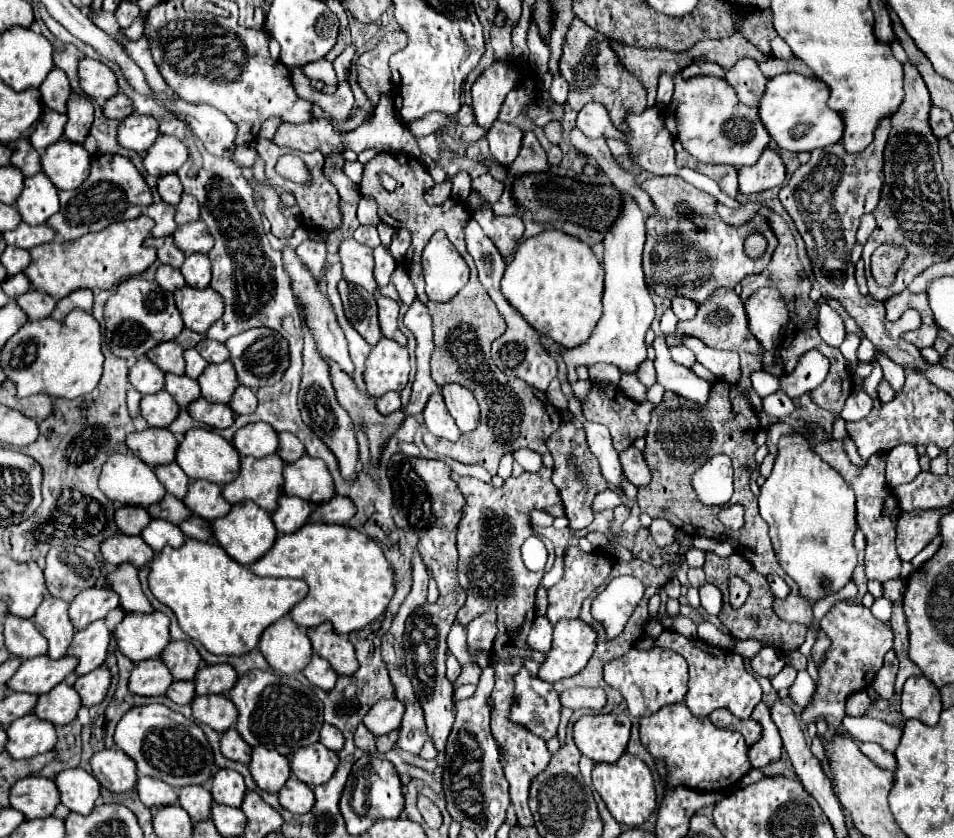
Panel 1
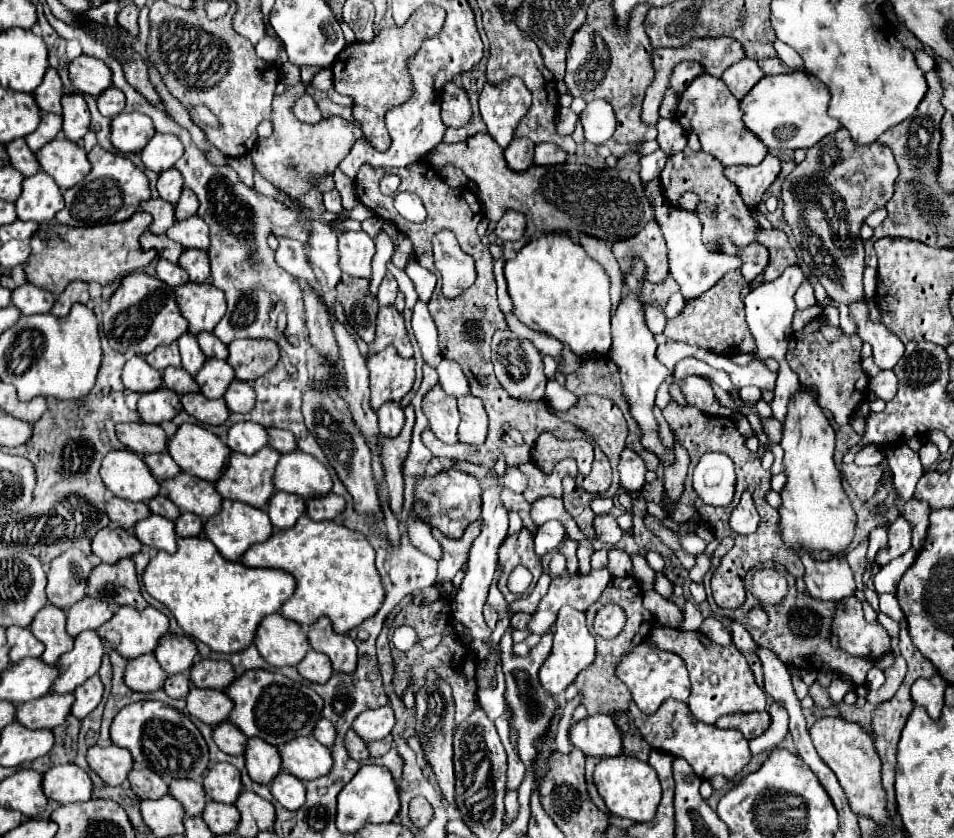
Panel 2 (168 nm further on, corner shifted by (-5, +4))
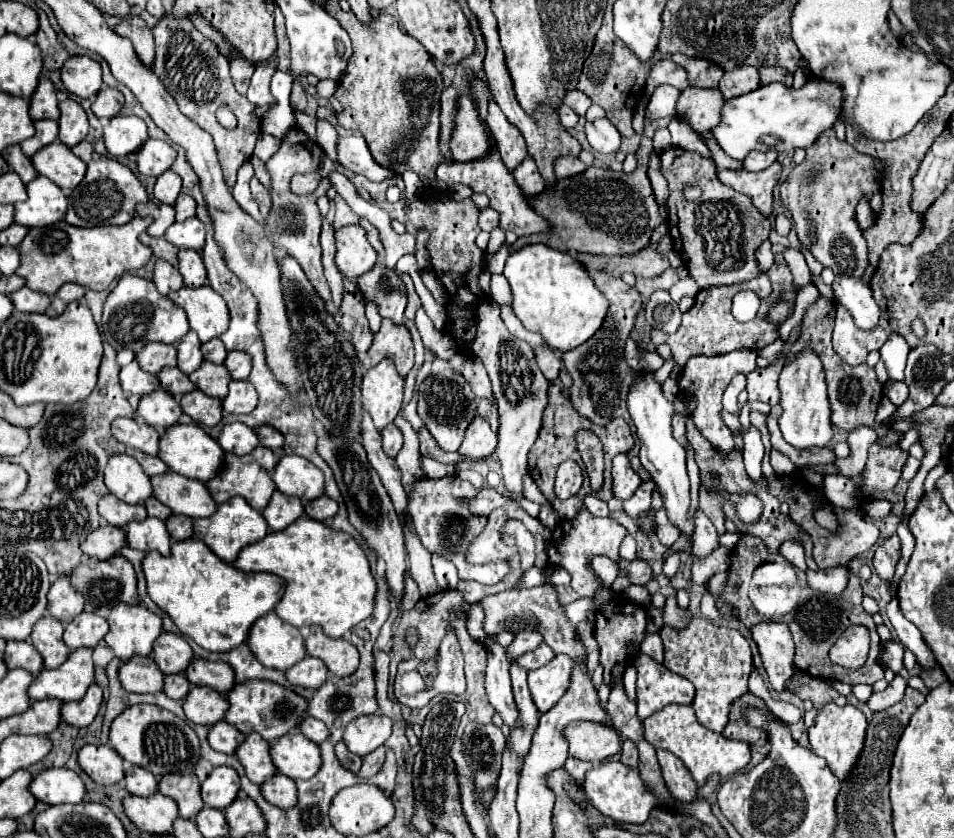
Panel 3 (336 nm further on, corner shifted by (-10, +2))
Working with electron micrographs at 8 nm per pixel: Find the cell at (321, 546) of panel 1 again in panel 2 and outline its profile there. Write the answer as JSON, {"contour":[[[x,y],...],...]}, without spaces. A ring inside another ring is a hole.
{"contour":[[[301,515],[291,529],[275,531],[265,543],[253,545],[241,557],[241,563],[249,567],[285,569],[295,577],[297,589],[285,607],[281,607],[281,615],[301,625],[329,617],[335,633],[347,633],[373,617],[385,599],[381,575],[375,565],[375,549],[363,533],[351,531],[335,521],[313,521]]]}

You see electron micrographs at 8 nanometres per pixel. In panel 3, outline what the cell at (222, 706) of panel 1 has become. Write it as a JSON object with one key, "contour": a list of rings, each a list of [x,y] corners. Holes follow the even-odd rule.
{"contour":[[[192,687],[184,697],[186,719],[196,725],[212,727],[222,721],[228,711],[228,701],[210,687]]]}

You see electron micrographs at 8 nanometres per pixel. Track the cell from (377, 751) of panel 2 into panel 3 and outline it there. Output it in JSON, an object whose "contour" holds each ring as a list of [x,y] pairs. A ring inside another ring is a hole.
{"contour":[[[386,747],[376,749],[372,755],[364,757],[364,759],[362,759],[362,767],[360,767],[360,771],[358,771],[358,777],[360,777],[360,779],[368,779],[368,777],[376,775],[376,773],[382,769],[382,765],[384,765],[384,753],[386,753]]]}

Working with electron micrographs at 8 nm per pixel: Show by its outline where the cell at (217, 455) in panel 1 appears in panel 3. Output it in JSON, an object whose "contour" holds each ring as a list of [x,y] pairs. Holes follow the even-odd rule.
{"contour":[[[178,423],[178,425],[172,425],[170,429],[166,429],[164,435],[160,437],[158,457],[168,465],[170,471],[174,471],[178,475],[184,475],[188,479],[198,479],[198,481],[206,483],[210,477],[214,477],[216,469],[220,467],[224,451],[198,425],[180,425]]]}

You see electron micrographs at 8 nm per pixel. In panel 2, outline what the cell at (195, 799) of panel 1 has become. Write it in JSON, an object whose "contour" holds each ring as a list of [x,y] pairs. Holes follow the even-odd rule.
{"contour":[[[173,779],[169,783],[169,793],[183,803],[187,815],[201,815],[209,801],[203,785],[189,779]]]}

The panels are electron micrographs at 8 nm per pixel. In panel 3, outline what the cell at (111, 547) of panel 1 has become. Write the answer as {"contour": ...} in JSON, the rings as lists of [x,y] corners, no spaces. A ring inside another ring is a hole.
{"contour":[[[108,523],[100,525],[82,541],[82,551],[96,559],[110,559],[114,553],[118,553],[126,543],[126,533],[118,527],[112,527]]]}

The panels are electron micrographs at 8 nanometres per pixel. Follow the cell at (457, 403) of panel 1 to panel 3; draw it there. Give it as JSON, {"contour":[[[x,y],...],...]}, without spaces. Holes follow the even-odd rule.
{"contour":[[[476,417],[468,431],[466,431],[466,437],[458,449],[458,453],[462,453],[464,457],[468,459],[474,459],[474,461],[480,461],[480,459],[486,459],[494,453],[496,449],[496,435],[494,431],[490,429],[488,421],[482,419],[482,417]]]}

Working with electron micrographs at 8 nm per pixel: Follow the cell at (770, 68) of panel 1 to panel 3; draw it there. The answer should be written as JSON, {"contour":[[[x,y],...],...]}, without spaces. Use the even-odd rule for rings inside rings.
{"contour":[[[762,67],[758,69],[758,75],[760,75],[760,85],[768,85],[768,83],[784,83],[786,87],[792,85],[792,75],[782,69],[782,67]]]}

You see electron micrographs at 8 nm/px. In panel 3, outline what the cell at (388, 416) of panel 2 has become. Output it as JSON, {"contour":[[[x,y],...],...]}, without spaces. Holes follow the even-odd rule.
{"contour":[[[392,423],[382,431],[382,449],[388,457],[396,457],[398,451],[402,449],[402,433],[398,431],[398,427]]]}

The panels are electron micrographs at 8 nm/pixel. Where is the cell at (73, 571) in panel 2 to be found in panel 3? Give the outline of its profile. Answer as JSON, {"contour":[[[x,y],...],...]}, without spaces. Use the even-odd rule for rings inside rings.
{"contour":[[[70,575],[60,577],[48,591],[48,613],[60,623],[72,621],[84,609],[84,597],[70,585]]]}

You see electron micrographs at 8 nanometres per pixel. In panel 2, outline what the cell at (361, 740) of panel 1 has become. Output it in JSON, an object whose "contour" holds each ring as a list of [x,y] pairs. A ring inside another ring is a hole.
{"contour":[[[349,729],[347,735],[345,735],[345,747],[347,747],[347,751],[353,759],[357,759],[357,761],[369,759],[367,743],[363,739],[357,739],[357,735],[353,735],[353,729]]]}

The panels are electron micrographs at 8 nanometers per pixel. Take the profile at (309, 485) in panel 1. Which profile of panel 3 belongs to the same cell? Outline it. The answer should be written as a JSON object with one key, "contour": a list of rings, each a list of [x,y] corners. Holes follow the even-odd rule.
{"contour":[[[284,455],[272,473],[272,481],[280,493],[294,495],[304,503],[324,493],[322,471],[298,455]]]}

